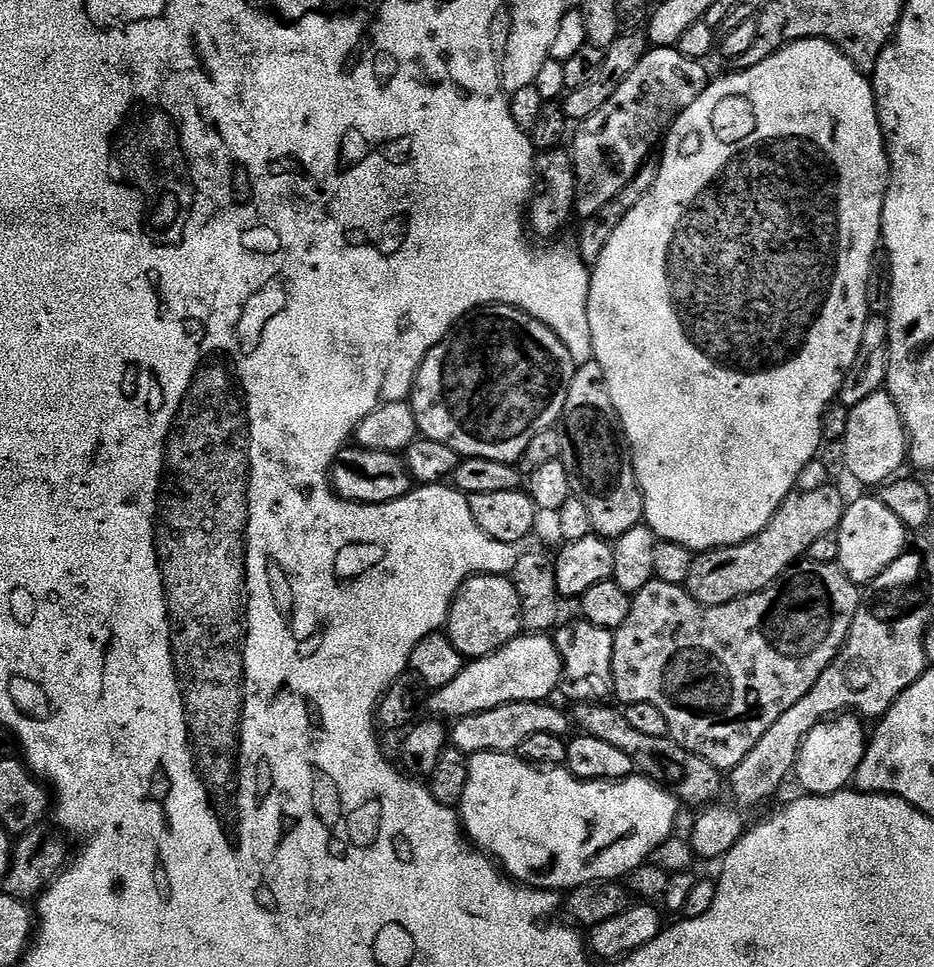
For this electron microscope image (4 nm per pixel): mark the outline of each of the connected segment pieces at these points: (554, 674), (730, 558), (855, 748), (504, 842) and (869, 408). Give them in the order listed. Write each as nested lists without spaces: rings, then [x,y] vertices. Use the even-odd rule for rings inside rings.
[[[521,634],[506,646],[502,646],[496,652],[491,652],[489,656],[472,658],[465,663],[464,669],[446,686],[435,689],[427,697],[426,708],[433,717],[461,718],[470,714],[478,714],[494,710],[498,706],[507,704],[521,704],[522,702],[544,702],[553,691],[559,689],[561,679],[564,674],[564,663],[560,657],[560,651],[556,649],[556,641],[548,634]]]
[[[834,486],[805,493],[794,490],[772,515],[770,523],[754,538],[732,544],[729,548],[714,548],[711,552],[699,553],[690,566],[690,578],[686,585],[688,592],[699,604],[713,608],[768,588],[793,567],[791,564],[795,560],[803,561],[818,538],[835,533],[844,517],[845,507],[846,499]]]
[[[840,714],[816,725],[804,739],[796,759],[794,780],[809,796],[829,796],[845,791],[855,781],[856,771],[864,757],[866,732],[861,721],[852,714]]]
[[[473,752],[458,815],[473,845],[491,856],[517,884],[567,894],[587,884],[623,881],[635,868],[651,861],[654,850],[673,839],[676,808],[676,797],[643,774],[626,780],[579,780],[564,766],[541,770],[510,752]]]
[[[887,391],[870,394],[870,398],[858,402],[849,411],[842,445],[847,475],[852,475],[860,484],[880,486],[899,473],[896,471],[909,459],[908,445],[898,406],[894,406]]]

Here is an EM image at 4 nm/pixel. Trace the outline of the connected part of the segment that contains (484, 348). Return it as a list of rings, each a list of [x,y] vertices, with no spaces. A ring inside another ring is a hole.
[[[498,304],[477,311],[463,327],[434,346],[418,370],[410,403],[419,435],[450,446],[461,458],[473,456],[516,464],[526,446],[530,446],[534,434],[557,427],[577,367],[563,342],[521,308]]]

